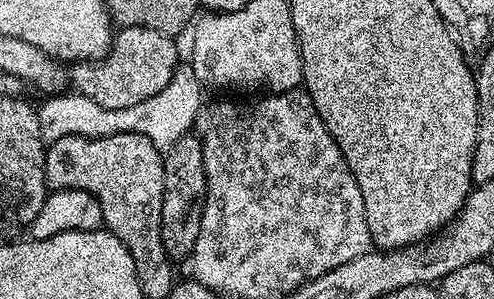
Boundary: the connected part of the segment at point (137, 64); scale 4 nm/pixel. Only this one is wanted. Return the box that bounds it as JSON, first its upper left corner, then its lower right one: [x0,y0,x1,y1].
[68,26,179,108]

